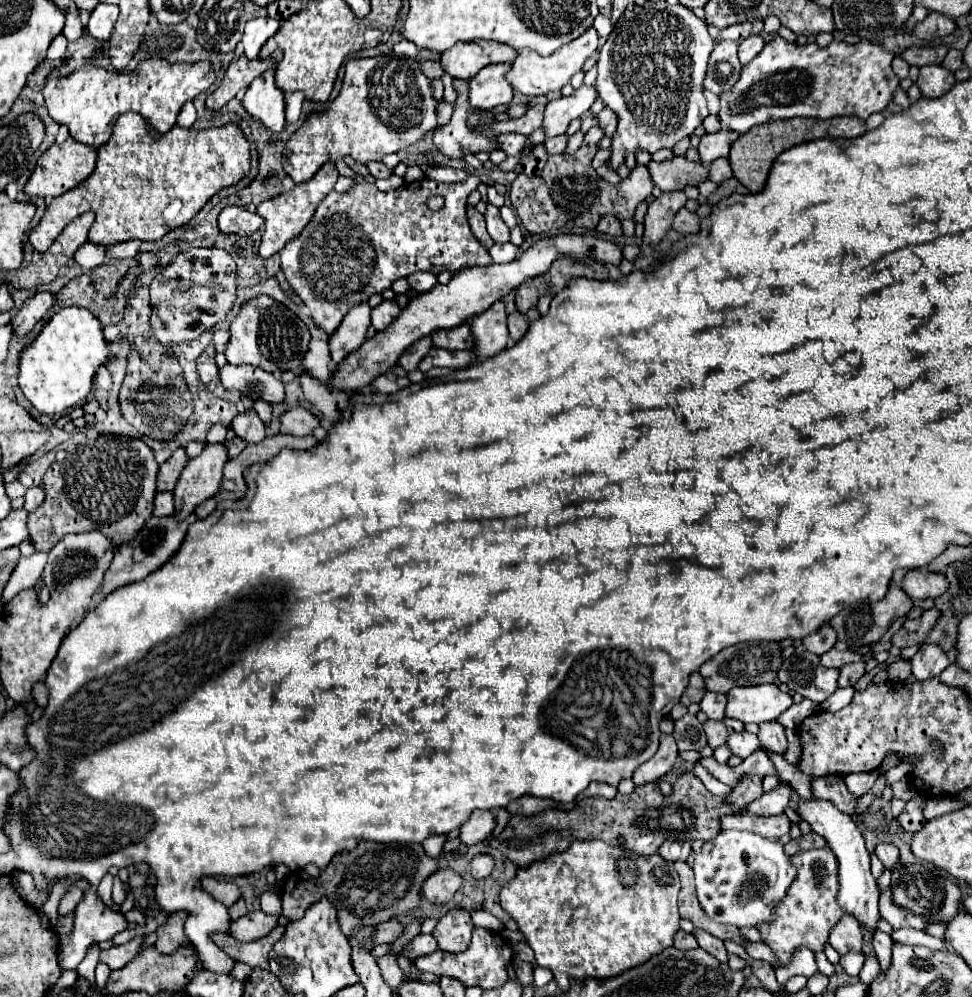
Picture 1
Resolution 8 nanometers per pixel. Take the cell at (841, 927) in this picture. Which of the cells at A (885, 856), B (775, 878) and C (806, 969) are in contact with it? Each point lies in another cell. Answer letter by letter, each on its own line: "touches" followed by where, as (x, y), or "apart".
A: apart
B: apart
C: apart

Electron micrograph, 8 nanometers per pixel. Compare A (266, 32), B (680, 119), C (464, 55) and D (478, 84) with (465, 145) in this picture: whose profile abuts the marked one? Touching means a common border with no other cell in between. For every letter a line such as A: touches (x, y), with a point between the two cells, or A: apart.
A: apart
B: apart
C: touches (462, 79)
D: touches (467, 97)

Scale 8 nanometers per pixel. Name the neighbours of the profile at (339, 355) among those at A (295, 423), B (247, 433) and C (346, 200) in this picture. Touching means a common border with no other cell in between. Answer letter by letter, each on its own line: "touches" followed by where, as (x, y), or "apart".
A: apart
B: apart
C: touches (345, 315)

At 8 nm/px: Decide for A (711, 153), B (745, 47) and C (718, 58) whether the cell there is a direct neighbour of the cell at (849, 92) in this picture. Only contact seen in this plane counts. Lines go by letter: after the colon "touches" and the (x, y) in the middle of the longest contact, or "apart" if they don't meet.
A: touches (731, 130)
B: touches (755, 55)
C: touches (734, 84)

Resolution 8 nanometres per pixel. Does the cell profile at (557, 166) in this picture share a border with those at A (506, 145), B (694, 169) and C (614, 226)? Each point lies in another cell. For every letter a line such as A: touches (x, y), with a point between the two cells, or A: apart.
A: apart
B: touches (650, 175)
C: touches (606, 214)

